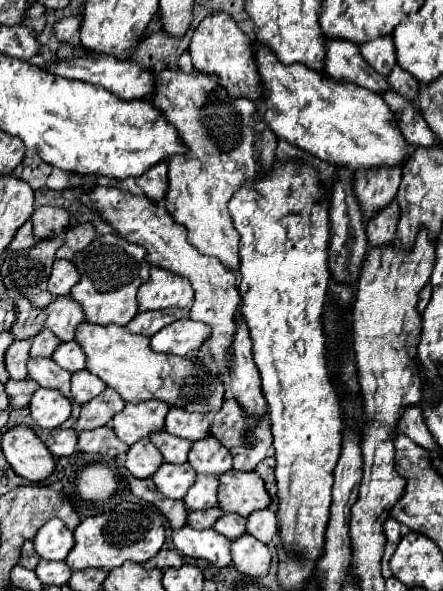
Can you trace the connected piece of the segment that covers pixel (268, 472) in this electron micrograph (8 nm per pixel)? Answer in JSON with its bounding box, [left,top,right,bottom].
[255,457,279,511]

